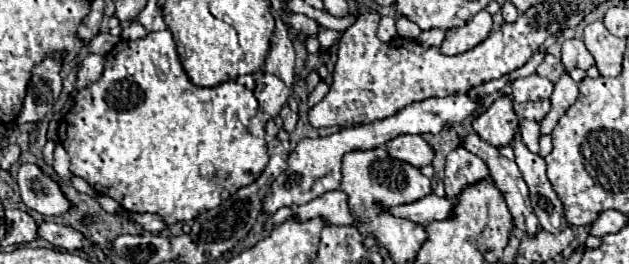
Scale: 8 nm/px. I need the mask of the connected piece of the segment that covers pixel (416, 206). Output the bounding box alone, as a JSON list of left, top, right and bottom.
[396,194,454,226]

